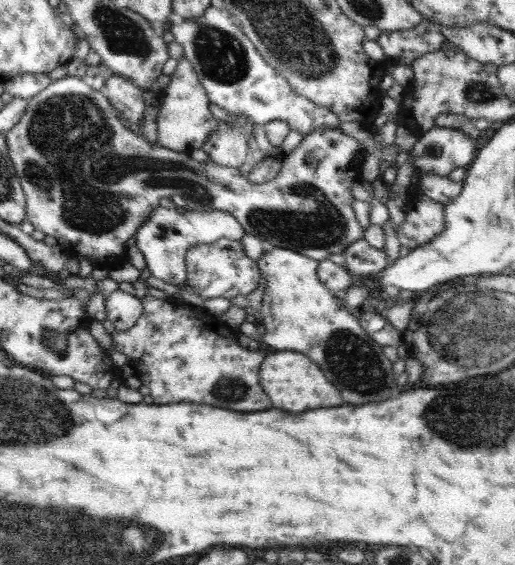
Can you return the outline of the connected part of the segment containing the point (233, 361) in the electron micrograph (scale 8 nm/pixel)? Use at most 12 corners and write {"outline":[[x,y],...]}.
{"outline":[[141,298],[116,351],[155,405],[270,409],[266,350],[204,308]]}

